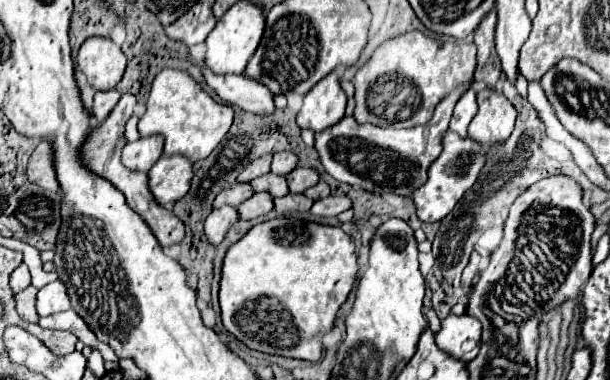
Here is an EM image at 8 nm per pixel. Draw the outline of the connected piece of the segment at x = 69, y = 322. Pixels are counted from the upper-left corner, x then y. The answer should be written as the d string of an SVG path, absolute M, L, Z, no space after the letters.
M63 311L63 313L55 313L55 315L49 315L49 317L41 317L39 319L39 325L45 327L45 329L63 329L63 331L71 331L73 335L77 335L79 341L83 341L87 347L91 349L97 349L105 361L117 361L113 349L109 345L103 345L95 333L91 333L91 329L87 329L87 323L73 311Z

